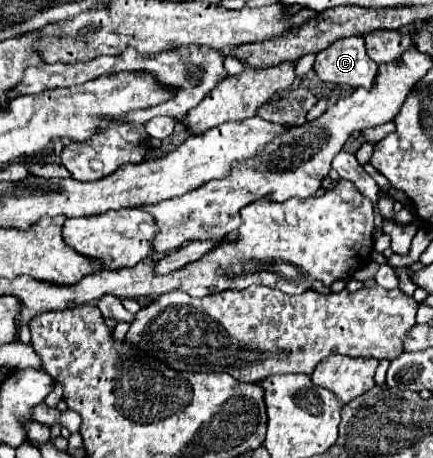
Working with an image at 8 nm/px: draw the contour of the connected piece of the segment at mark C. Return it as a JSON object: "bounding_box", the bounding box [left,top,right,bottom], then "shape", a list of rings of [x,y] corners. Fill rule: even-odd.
{"bounding_box":[314,36,378,88],"shape":[[[358,36],[340,38],[326,50],[318,52],[314,70],[320,80],[330,84],[348,84],[352,88],[370,88],[378,64],[366,54],[364,40]]]}

